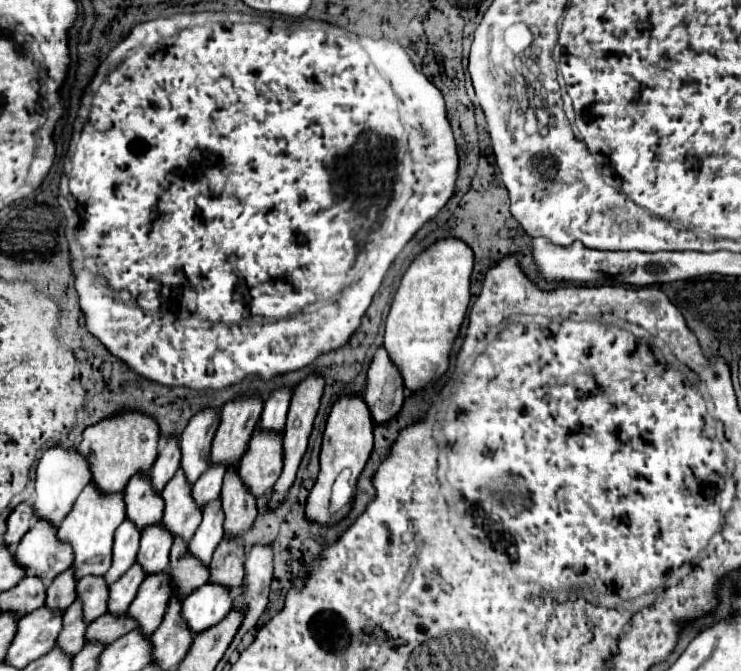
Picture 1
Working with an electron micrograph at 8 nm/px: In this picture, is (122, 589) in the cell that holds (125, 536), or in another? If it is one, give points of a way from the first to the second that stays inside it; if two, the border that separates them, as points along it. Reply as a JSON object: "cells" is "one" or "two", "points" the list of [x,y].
{"cells":"two","points":[[109,586],[118,581],[118,579],[121,579],[122,575],[125,575],[126,571],[129,571],[130,567],[133,567],[135,564]]}

